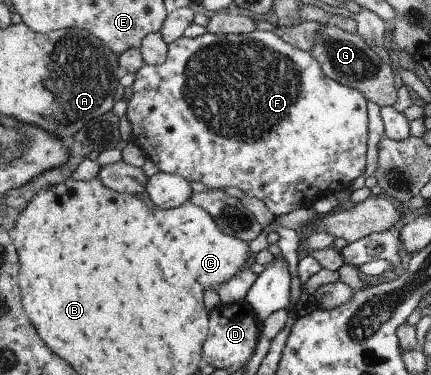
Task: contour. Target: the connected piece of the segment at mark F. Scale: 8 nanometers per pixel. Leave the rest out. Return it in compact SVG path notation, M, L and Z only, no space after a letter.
M254 30L240 35L211 34L205 32L197 37L179 37L168 44L166 58L161 64L151 66L144 64L136 70L135 78L130 84L128 102L124 113L130 126L131 140L141 148L144 155L158 170L175 173L188 182L201 182L206 188L239 188L247 196L262 202L274 217L287 214L297 208L309 208L323 196L334 195L347 189L351 182L365 170L367 152L367 110L366 98L349 86L331 80L321 72L313 56L304 49L295 48L283 42L270 31Z

